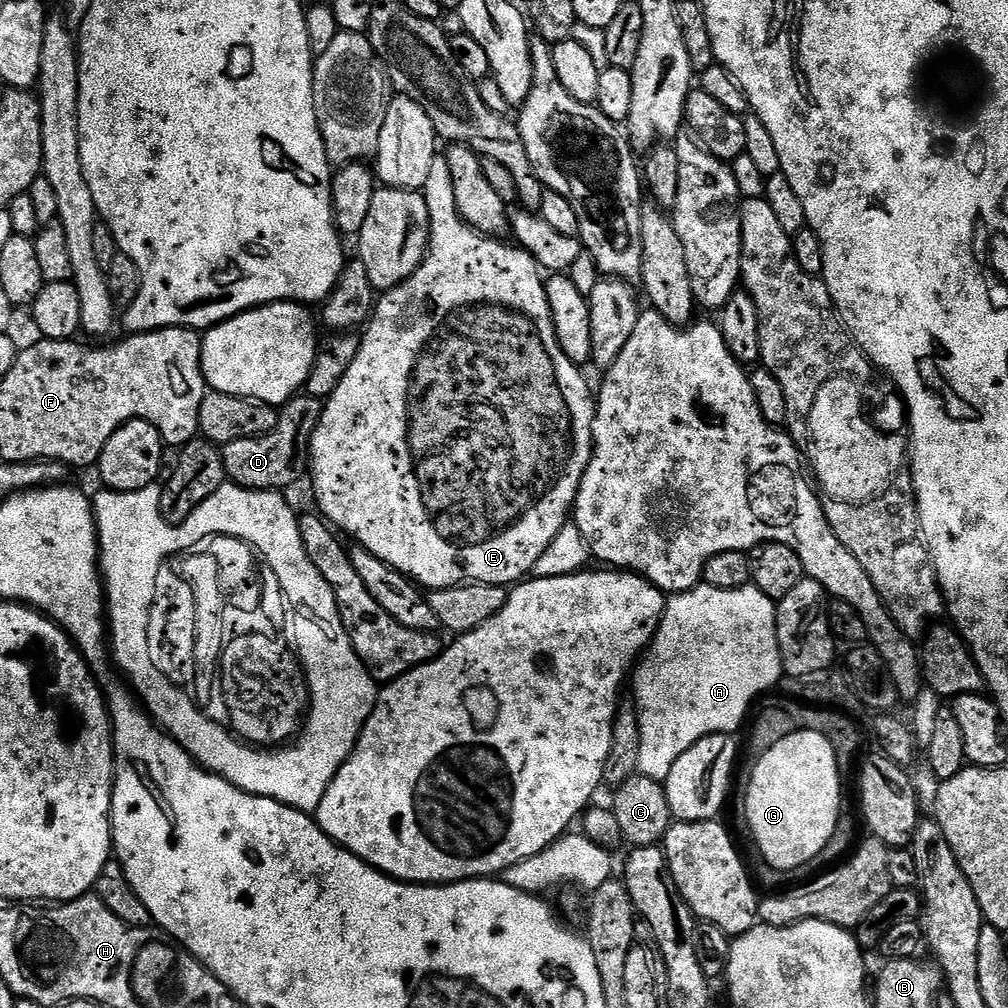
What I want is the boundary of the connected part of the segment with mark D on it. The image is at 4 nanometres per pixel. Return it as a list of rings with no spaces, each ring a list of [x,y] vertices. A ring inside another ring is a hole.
[[[297,394],[283,405],[280,421],[270,434],[258,438],[242,438],[223,445],[224,474],[231,483],[252,488],[255,492],[288,490],[291,484],[305,479],[310,468],[312,435],[324,412],[324,404],[315,396]]]

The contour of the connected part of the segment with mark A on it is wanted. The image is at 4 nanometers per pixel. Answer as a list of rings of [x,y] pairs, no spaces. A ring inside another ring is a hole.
[[[703,582],[697,584],[688,592],[677,592],[667,597],[664,606],[664,617],[660,619],[656,636],[634,672],[634,680],[636,676],[634,703],[636,709],[640,712],[640,729],[642,730],[642,747],[638,750],[639,775],[663,782],[670,774],[670,766],[674,766],[674,762],[678,762],[678,758],[682,758],[682,754],[686,754],[686,750],[690,750],[690,746],[694,746],[694,742],[698,742],[707,736],[735,733],[734,730],[743,722],[744,715],[747,714],[748,707],[752,704],[752,699],[759,692],[764,692],[767,688],[774,687],[775,684],[777,687],[781,683],[780,647],[776,641],[776,605],[777,601],[771,600],[766,594],[762,594],[762,590],[758,590],[754,586],[722,590]]]

